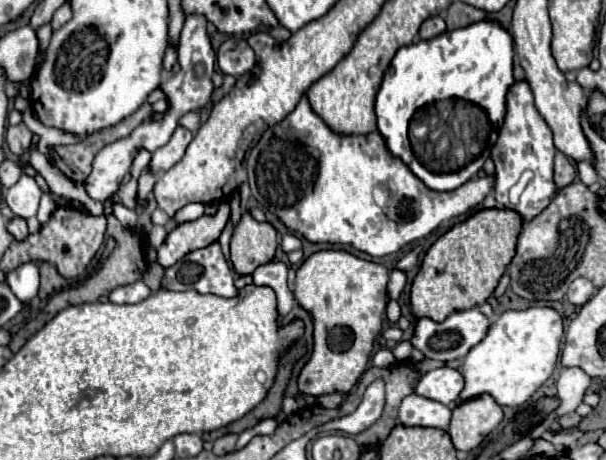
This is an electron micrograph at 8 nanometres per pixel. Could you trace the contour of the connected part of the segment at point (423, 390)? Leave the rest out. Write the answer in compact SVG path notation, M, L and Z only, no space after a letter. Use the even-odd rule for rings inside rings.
M441 366L435 370L429 370L421 376L421 380L415 386L415 394L437 400L441 404L459 402L459 394L463 390L463 374L455 368Z

